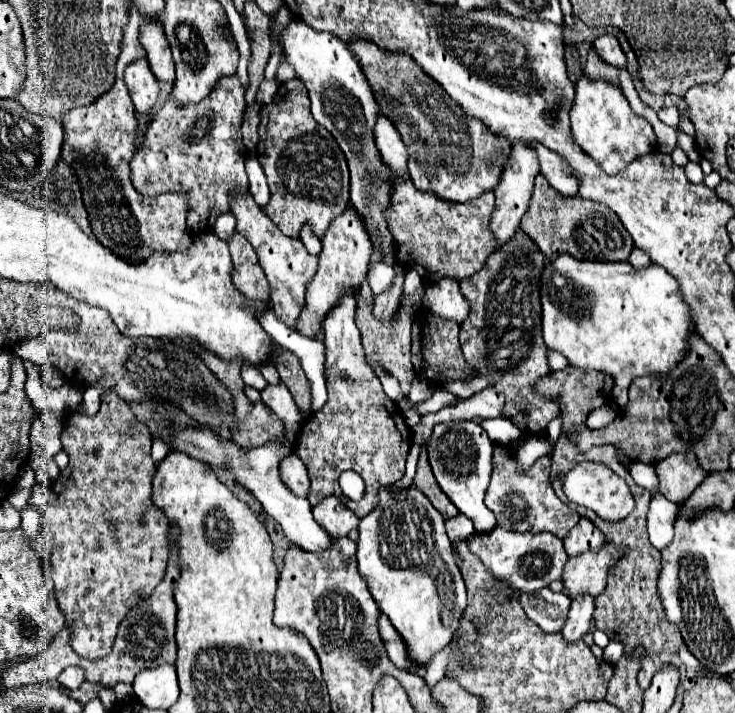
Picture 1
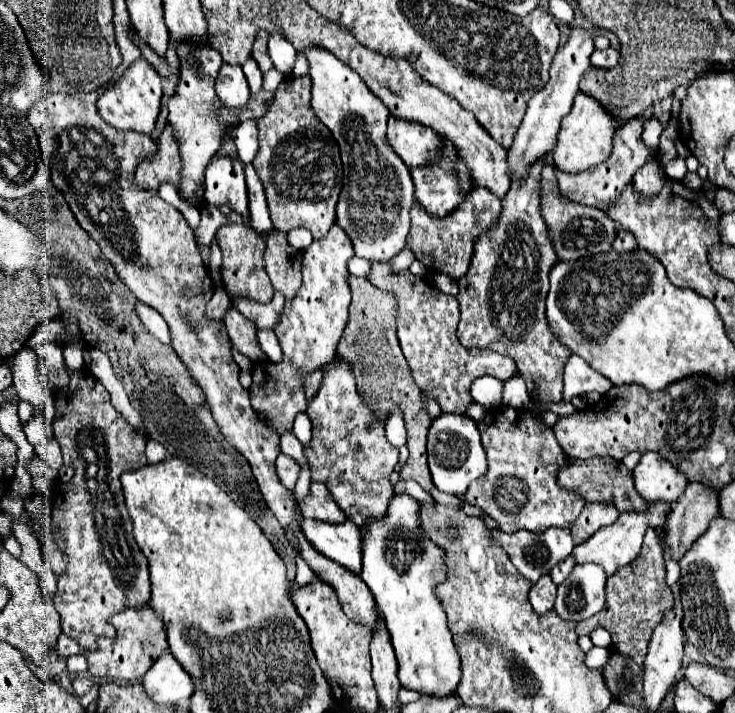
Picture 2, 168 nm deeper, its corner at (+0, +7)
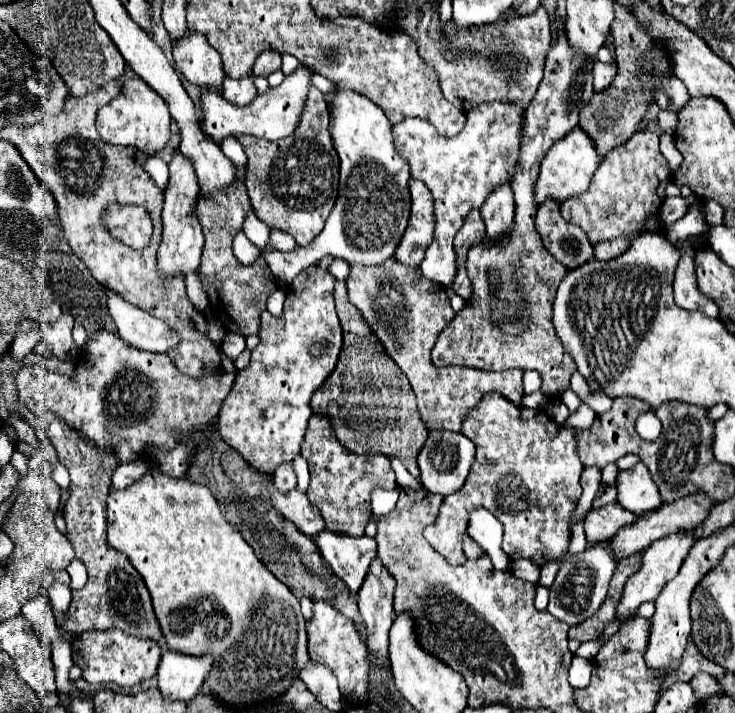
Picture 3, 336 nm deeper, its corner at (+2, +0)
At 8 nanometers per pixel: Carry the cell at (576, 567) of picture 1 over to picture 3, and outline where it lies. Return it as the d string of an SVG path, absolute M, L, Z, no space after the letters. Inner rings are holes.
M688 495L688 497L676 499L676 503L668 503L668 505L662 505L658 509L652 509L652 511L640 515L634 523L630 523L628 527L622 527L606 543L612 543L612 551L616 551L616 561L620 561L620 557L628 557L640 549L644 551L652 541L656 541L660 537L666 537L666 535L676 533L680 529L686 529L686 531L696 529L698 525L702 525L702 521L706 519L712 505L714 505L714 501L708 499L706 495Z

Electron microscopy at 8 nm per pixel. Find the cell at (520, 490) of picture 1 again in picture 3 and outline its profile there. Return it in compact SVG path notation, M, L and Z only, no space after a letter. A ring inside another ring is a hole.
M488 393L488 395L484 395L480 407L474 409L468 415L468 419L464 421L462 433L474 441L476 461L472 465L472 471L470 471L464 487L452 495L444 497L436 523L432 523L424 529L424 539L450 565L462 565L464 563L462 537L464 537L464 529L466 529L470 511L476 505L484 505L504 525L504 553L510 559L530 557L538 565L558 559L570 543L568 519L570 519L570 513L574 511L574 507L580 499L580 491L582 491L580 475L582 475L584 465L580 463L580 459L576 455L574 429L564 429L562 425L558 425L556 421L552 421L548 417L548 413L544 409L516 407L508 399L504 399L500 393Z

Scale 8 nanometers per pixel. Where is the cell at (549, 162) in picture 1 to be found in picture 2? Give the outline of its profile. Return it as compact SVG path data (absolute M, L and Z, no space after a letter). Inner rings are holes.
M632 118L632 120L624 122L616 130L614 148L612 148L612 154L606 160L606 164L594 166L592 170L580 172L578 176L570 176L566 172L556 172L560 194L566 196L572 202L578 202L578 204L584 204L584 206L592 206L592 208L598 208L604 214L608 214L608 208L620 198L624 188L632 182L636 170L642 168L648 162L658 160L658 150L646 146L646 142L642 140L642 132L644 132L644 120L642 118Z

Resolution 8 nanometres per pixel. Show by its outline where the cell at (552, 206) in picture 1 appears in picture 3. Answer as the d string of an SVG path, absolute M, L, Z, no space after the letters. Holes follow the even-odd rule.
M548 199L548 203L538 207L536 229L540 231L548 253L564 267L574 269L594 259L594 245L590 243L588 235L584 235L582 227L568 223L560 215L558 203L554 199Z

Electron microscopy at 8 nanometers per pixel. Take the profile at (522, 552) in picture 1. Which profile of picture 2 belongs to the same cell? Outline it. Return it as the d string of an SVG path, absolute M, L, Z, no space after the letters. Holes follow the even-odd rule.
M550 528L544 534L534 534L534 532L526 532L526 530L518 530L514 534L506 534L502 530L492 530L492 536L506 550L506 554L510 556L512 564L516 566L516 570L524 578L528 578L532 582L538 582L538 578L542 574L550 574L552 566L558 564L562 558L566 558L572 552L572 548L574 548L570 528Z

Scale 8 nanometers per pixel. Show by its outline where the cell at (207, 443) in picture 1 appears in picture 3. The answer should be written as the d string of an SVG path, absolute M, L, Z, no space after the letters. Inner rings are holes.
M320 531L314 537L320 555L330 565L336 577L340 577L350 593L358 593L374 558L377 543L374 537L348 537L332 531Z

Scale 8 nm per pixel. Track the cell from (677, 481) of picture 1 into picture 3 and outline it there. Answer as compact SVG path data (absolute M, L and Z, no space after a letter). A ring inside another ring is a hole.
M636 463L632 469L620 471L616 489L618 503L636 515L658 509L662 505L660 491L656 491L656 483L652 483L652 475L644 463Z

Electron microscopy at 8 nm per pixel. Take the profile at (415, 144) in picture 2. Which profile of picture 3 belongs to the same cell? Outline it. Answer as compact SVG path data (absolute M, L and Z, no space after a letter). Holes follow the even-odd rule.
M484 103L468 111L466 117L468 121L456 137L442 137L428 121L416 117L404 119L392 127L396 151L408 161L412 177L426 183L436 201L436 233L426 249L424 261L420 263L420 271L426 279L444 287L452 285L456 275L456 253L452 247L454 235L462 227L470 209L478 209L496 185L512 179L520 149L522 111L516 105Z

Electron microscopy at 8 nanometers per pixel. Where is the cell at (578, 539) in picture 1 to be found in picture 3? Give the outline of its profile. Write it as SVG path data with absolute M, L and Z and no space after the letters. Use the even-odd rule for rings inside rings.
M604 505L600 509L592 509L586 519L584 519L584 531L586 531L586 541L588 543L598 543L610 539L622 525L632 523L636 519L634 513L626 511L620 505Z

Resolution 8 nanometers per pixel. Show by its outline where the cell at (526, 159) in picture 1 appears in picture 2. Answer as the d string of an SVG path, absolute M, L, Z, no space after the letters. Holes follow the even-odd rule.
M574 26L570 30L566 44L560 46L554 56L548 84L542 90L538 90L532 96L532 100L528 102L528 110L522 120L522 126L516 132L512 148L508 150L508 170L512 176L526 174L526 170L530 168L530 164L534 164L534 160L550 154L550 148L554 148L554 140L556 140L560 122L572 108L574 96L578 94L578 82L580 82L582 74L590 68L590 54L592 52L594 52L594 34L586 28Z

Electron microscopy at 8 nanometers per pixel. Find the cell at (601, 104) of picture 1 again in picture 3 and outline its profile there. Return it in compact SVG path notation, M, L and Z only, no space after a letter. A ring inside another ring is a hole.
M574 127L566 137L558 139L546 153L546 157L540 165L540 175L538 175L536 189L534 189L536 203L544 203L546 197L564 201L568 197L584 193L588 189L590 179L592 179L594 171L598 169L598 165L600 165L600 155L594 147L594 141L582 127Z

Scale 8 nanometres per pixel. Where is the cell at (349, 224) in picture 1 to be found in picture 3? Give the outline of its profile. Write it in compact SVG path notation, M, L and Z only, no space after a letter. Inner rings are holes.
M334 257L320 259L320 263L314 263L312 267L306 267L296 279L290 283L284 303L284 315L274 317L270 313L262 313L260 323L260 339L262 343L252 351L250 365L238 373L232 391L222 403L220 409L220 435L224 441L232 447L236 447L244 459L254 465L256 469L264 473L272 473L280 463L292 461L296 453L300 453L300 445L304 439L304 431L308 425L308 419L312 415L310 409L310 397L312 393L324 383L324 379L332 373L340 347L342 347L342 329L340 321L334 309L334 275L328 271ZM314 347L320 347L322 355L312 355Z

